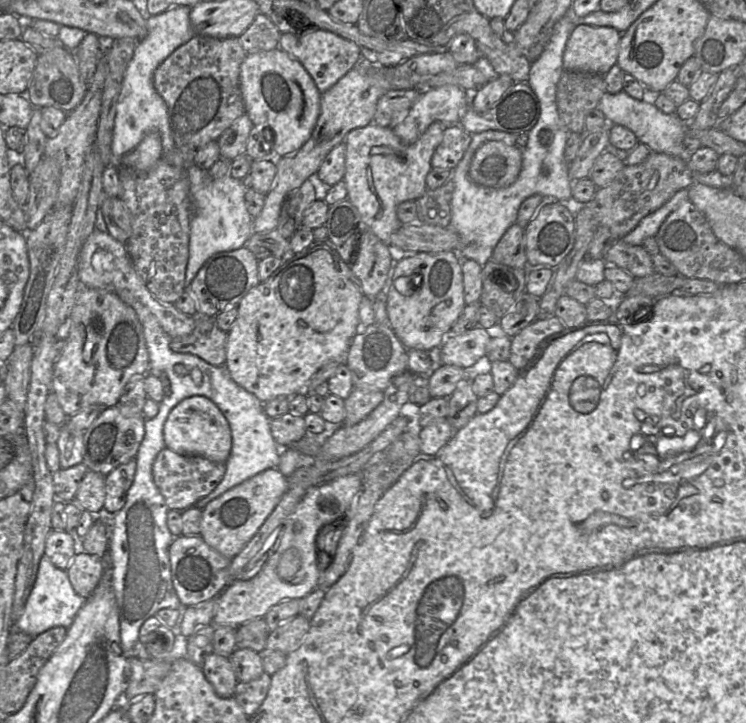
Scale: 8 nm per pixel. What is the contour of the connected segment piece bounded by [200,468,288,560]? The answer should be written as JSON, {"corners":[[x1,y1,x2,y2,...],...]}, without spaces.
{"corners":[[278,468,267,469,253,476,202,509,200,536,211,548,231,560,259,530,287,491,287,477]]}

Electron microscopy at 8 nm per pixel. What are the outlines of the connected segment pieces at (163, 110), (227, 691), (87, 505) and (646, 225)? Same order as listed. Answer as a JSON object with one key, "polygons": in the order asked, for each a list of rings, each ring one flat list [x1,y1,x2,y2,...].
{"polygons":[[[174,6,157,15,146,15,147,35,135,47,124,73,116,104,111,143,114,161,132,151,148,132,154,130,161,134,162,156,176,147,169,124,167,106,154,88,153,74,174,50,195,36,189,19,190,10,191,7,188,6]],[[212,652,205,658,201,670,218,696,234,696,238,680,228,658]],[[88,471,81,480,74,500,83,509,97,515,105,500,106,476,95,471]],[[688,189,679,190,668,202,655,212,644,217,639,224,625,237,623,241,628,245,642,246,643,241,648,237,655,237,661,224,673,212,674,208,678,208,685,195,688,195]]]}

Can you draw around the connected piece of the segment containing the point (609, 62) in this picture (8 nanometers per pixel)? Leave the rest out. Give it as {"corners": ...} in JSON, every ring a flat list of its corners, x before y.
{"corners":[[575,26,563,55,564,71,606,74,617,63,621,35,613,27]]}

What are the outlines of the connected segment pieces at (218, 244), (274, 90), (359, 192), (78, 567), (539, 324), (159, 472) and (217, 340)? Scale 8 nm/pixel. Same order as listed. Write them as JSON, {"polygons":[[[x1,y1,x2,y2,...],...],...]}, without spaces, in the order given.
{"polygons":[[[196,165,188,169,191,203,194,213,190,222,189,258,186,267,185,289,188,289,198,271,213,255,244,247,254,233,253,220,245,204,248,189,243,180,231,176,213,179,208,170]],[[280,47,247,54,240,66,239,80,245,113,254,125,265,126,273,132,273,158,297,152,312,134,320,114,321,98,302,64]],[[434,122,416,142,406,144,395,135,392,128,371,123,365,127,351,130,343,140,346,145,346,170,343,180,347,187,347,199,359,211,364,225,389,246,391,235,402,225,397,217,397,206,407,200,415,201,427,190,426,176,432,169,431,159,442,141,444,128,442,123]],[[84,552,73,557,66,572,75,592,88,599,101,581,105,570,104,559]],[[539,316,536,320,511,337,511,349,508,361,522,370,534,357,540,343,547,337,559,333,566,327,554,316]],[[169,448,162,449,152,467,153,480,169,509,184,511,209,495,222,481,226,463,212,462,200,456,180,455]],[[198,315,193,331,187,336,171,339,170,348,177,353,197,356,212,366,224,366,227,338,215,317]]]}

